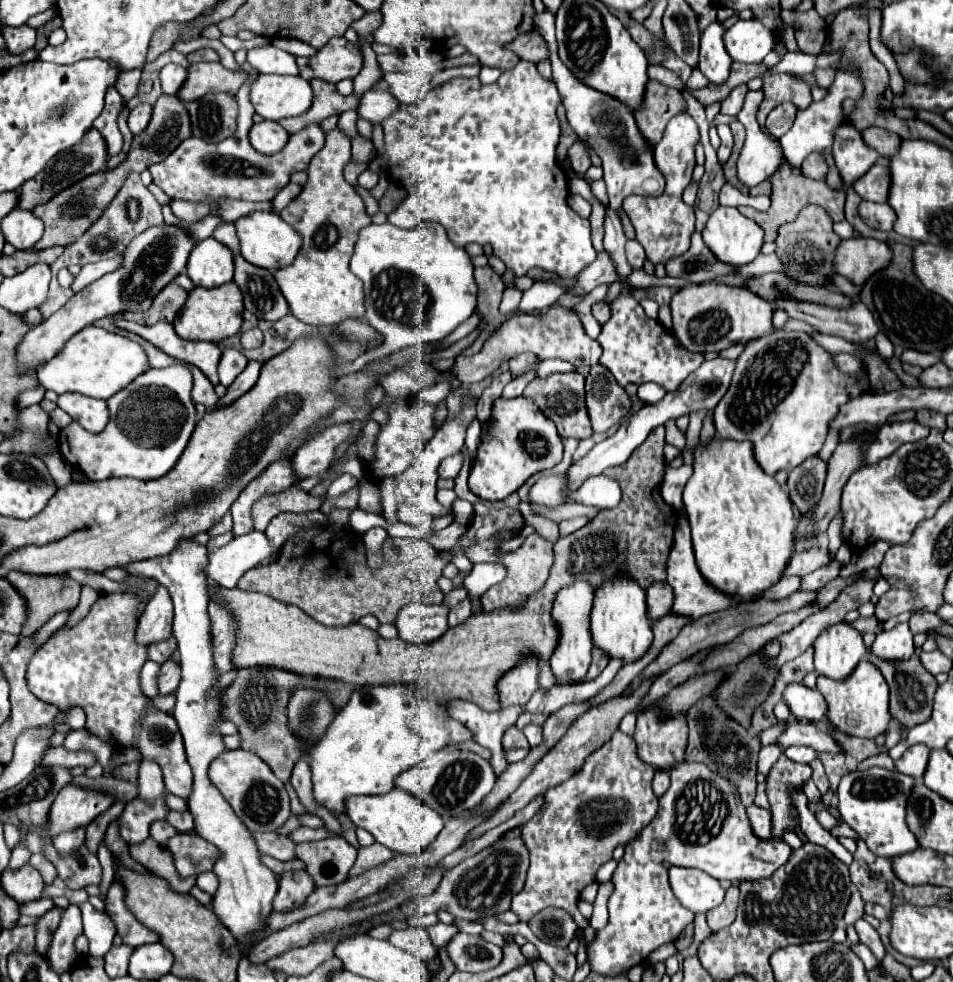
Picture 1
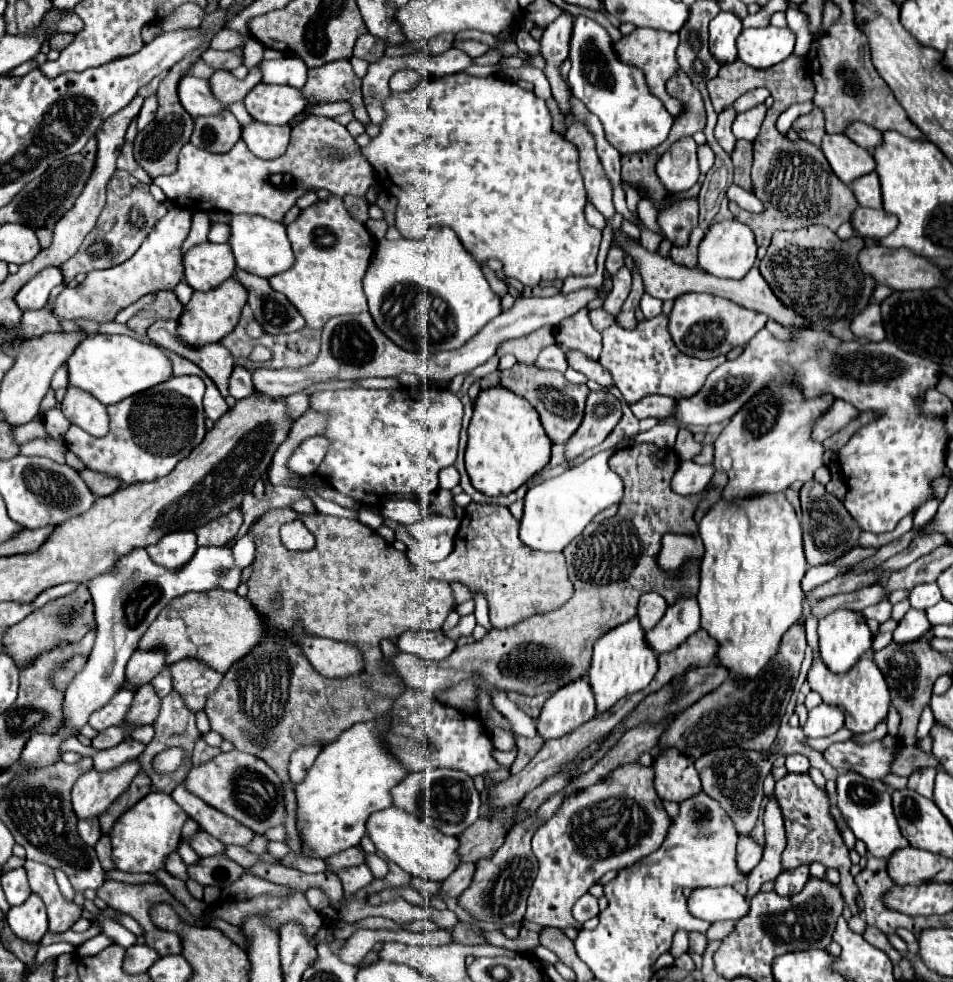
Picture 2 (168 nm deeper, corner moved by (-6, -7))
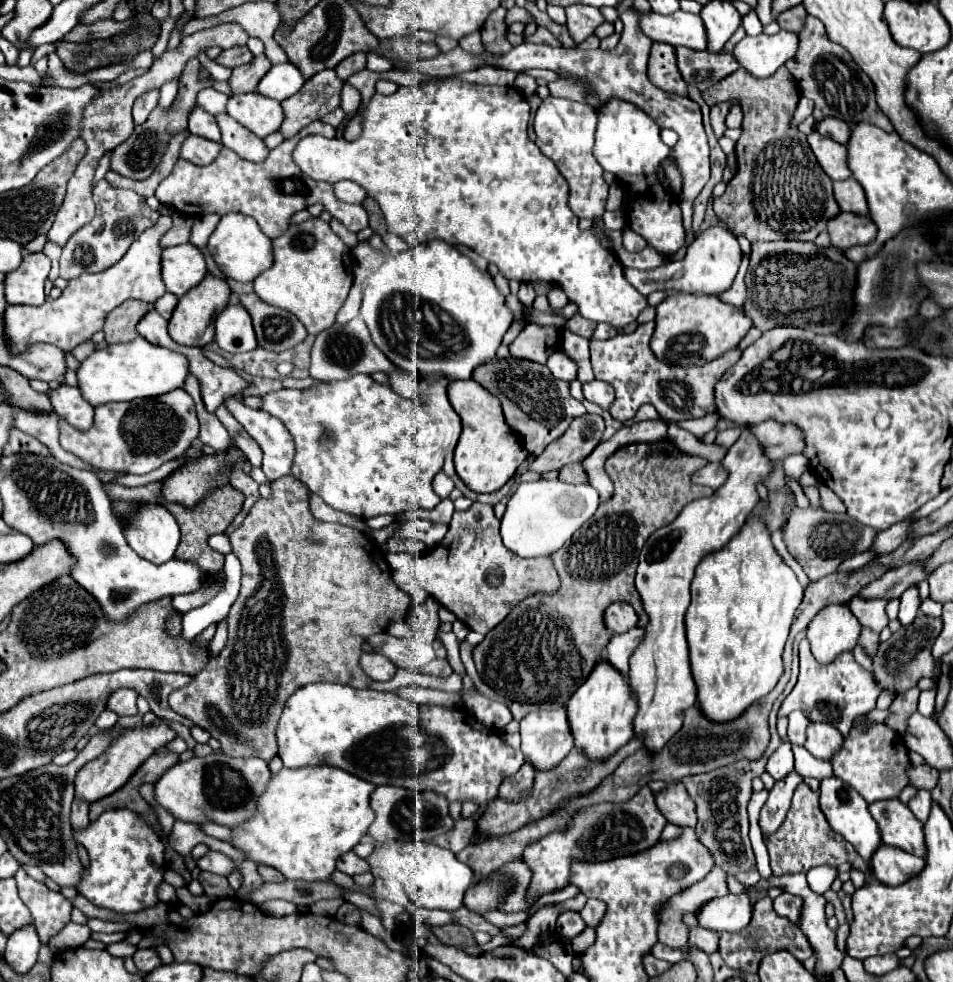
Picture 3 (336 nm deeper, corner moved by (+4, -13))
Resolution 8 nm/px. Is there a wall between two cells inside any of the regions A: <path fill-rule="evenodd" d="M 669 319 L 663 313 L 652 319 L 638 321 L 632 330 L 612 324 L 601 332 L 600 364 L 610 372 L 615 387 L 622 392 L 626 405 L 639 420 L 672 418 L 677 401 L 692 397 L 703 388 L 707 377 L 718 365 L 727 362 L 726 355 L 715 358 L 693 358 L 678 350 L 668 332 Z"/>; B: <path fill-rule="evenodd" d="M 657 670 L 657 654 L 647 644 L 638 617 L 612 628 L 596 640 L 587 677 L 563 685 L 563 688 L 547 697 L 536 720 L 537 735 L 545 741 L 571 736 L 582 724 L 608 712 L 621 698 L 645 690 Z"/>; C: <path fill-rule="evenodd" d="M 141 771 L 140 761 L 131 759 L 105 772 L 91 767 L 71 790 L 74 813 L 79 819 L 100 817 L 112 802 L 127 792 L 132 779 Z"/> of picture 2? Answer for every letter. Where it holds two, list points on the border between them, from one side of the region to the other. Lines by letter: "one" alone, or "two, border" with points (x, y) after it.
A: two, border (677, 400), (667, 395), (652, 393), (629, 405)
B: two, border (587, 677), (589, 688), (593, 693), (597, 714)
C: one

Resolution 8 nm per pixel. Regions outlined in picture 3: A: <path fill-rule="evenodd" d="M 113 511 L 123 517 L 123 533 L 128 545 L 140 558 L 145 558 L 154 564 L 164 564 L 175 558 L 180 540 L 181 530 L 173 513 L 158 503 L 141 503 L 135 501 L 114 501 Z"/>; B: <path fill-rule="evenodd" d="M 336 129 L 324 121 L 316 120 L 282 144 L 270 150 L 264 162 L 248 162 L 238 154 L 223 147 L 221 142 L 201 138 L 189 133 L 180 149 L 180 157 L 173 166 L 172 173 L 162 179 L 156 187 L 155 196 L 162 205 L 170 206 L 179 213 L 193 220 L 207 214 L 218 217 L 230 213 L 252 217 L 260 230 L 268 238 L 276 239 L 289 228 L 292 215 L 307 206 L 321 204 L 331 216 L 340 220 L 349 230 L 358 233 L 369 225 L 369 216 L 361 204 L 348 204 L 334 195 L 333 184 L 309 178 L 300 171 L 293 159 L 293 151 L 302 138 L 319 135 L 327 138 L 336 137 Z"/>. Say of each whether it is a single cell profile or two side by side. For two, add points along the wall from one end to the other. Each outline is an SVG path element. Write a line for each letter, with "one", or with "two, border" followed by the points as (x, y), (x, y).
A: one
B: two, border (223, 147), (212, 161), (202, 165), (197, 165), (182, 156), (180, 157)

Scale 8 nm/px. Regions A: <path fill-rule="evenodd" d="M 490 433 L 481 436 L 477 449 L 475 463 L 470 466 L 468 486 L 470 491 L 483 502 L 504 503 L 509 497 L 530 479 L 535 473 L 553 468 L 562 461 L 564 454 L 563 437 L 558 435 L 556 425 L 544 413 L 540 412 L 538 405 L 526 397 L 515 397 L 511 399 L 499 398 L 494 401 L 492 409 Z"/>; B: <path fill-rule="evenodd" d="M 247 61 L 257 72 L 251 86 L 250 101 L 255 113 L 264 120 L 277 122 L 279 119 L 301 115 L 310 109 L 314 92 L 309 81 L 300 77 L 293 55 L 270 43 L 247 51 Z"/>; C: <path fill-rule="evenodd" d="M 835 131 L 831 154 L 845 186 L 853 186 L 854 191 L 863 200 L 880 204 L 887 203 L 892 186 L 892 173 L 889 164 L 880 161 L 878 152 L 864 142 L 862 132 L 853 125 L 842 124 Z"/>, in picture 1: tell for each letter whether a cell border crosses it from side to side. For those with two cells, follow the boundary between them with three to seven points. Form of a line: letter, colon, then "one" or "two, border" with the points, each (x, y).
A: one
B: two, border (257, 74), (278, 73), (298, 74)
C: two, border (879, 161), (865, 173), (853, 185)

